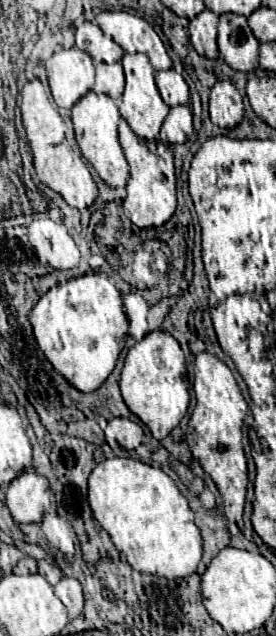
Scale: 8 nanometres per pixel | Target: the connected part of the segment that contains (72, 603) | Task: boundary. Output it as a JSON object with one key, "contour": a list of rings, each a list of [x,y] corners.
{"contour":[[[61,578],[61,582],[55,586],[55,596],[67,606],[71,620],[81,616],[83,592],[81,592],[81,584],[75,578]]]}

